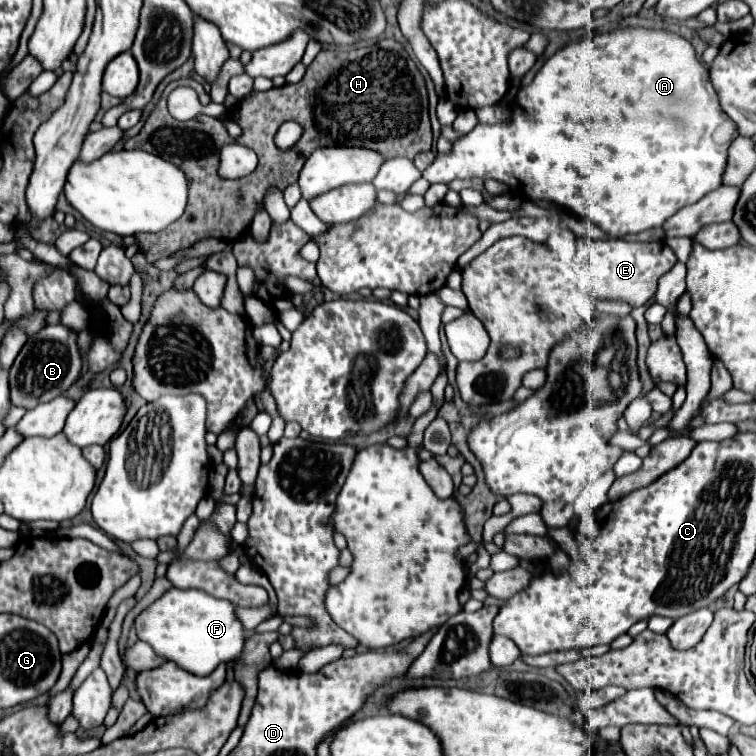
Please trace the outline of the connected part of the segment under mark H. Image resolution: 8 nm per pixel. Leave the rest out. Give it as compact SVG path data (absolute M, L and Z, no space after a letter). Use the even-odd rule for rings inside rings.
M392 38L378 40L376 44L368 46L368 54L352 54L346 64L340 64L336 54L338 50L322 50L298 84L286 84L268 92L252 92L242 100L240 108L232 112L232 118L238 120L242 128L244 146L252 148L258 156L258 168L238 180L224 180L218 176L220 146L232 142L222 122L206 114L180 122L172 118L166 108L166 98L174 88L186 84L198 86L198 82L186 78L166 86L156 110L150 114L140 134L126 142L126 148L146 150L182 168L186 178L190 178L190 192L186 212L174 224L170 224L170 228L156 234L134 234L138 248L148 262L168 258L178 248L190 246L200 238L242 238L246 234L246 226L254 218L254 202L262 204L262 198L270 186L284 190L286 186L294 184L314 148L364 146L384 154L384 158L404 156L410 160L416 154L430 150L432 128L428 118L428 94L424 78L404 46ZM284 120L296 120L304 128L302 138L288 152L278 150L274 144L274 134Z

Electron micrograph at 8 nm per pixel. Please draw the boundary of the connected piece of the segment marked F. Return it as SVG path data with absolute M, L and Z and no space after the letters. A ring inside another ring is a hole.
M172 588L164 592L136 616L134 628L138 640L150 644L158 656L172 660L198 676L208 676L220 662L232 662L238 658L246 640L244 628L234 612L234 604L200 590Z

